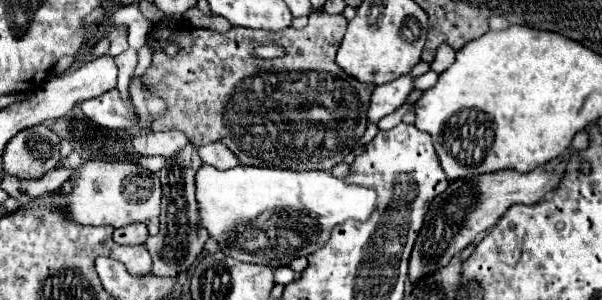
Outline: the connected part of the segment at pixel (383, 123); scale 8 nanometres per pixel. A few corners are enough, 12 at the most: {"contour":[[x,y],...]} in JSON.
{"contour":[[401,104],[395,112],[379,120],[379,130],[395,128],[407,112],[415,108]]}

